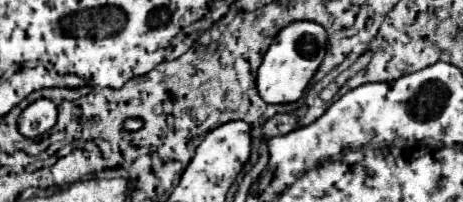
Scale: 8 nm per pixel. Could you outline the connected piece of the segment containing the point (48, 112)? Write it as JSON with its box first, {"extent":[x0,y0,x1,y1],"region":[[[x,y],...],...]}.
{"extent":[19,99,57,137],"region":[[[39,99],[31,103],[19,117],[19,131],[25,137],[37,137],[45,131],[49,131],[55,125],[57,109],[55,103],[49,99]]]}

